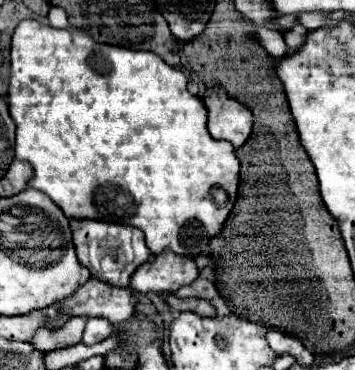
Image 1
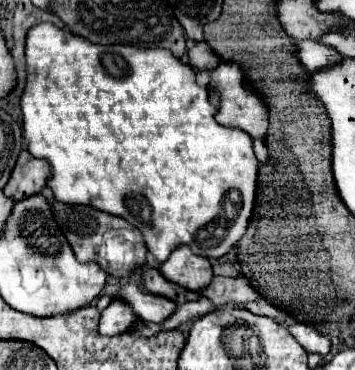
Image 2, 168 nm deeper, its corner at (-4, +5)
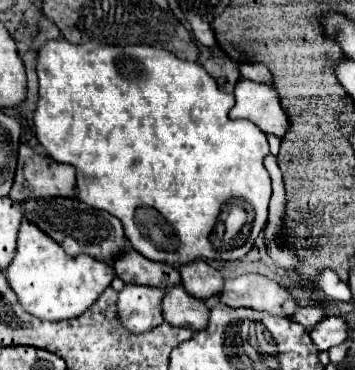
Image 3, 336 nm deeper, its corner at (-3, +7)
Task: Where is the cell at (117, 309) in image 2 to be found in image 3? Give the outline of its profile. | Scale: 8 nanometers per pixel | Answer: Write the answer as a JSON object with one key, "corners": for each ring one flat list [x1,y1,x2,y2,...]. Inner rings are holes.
{"corners":[[126,286,118,294,118,316,132,332,146,332,164,322,162,300,170,290,150,286]]}

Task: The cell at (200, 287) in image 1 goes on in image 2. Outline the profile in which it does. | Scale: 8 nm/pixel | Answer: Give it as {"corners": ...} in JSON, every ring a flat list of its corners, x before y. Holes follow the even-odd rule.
{"corners":[[213,276,209,286,201,290,203,296,207,296,215,306,223,304,235,304,243,306,249,300,259,300,261,296,247,284,243,278,225,278,225,276]]}

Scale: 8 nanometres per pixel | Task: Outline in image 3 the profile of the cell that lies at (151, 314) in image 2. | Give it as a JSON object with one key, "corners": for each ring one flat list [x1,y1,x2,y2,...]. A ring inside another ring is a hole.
{"corners":[[176,286,164,298,162,314,164,320,170,324,192,328,192,330,204,330,208,326,210,308,206,306,204,300,192,298,184,292,182,286]]}

